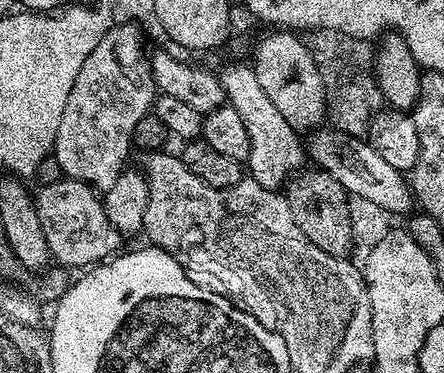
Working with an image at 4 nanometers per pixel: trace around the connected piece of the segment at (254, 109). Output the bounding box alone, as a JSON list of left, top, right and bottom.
[217,63,305,191]

